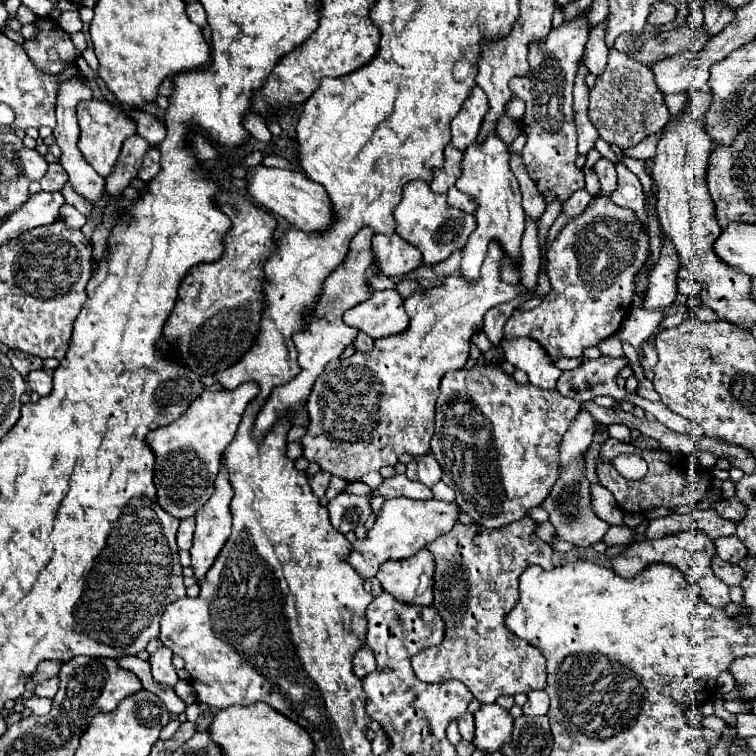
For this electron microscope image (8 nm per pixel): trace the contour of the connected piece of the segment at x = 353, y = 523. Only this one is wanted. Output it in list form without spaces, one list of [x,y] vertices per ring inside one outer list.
[[[342,492],[328,502],[330,522],[340,534],[352,532],[356,526],[364,526],[370,514],[370,500],[374,496],[356,496]]]

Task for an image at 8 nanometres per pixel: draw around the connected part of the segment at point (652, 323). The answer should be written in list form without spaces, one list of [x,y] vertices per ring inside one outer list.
[[[632,310],[626,318],[626,322],[622,322],[618,337],[621,342],[628,342],[638,352],[638,360],[642,360],[642,348],[640,344],[644,342],[662,322],[664,318],[664,310]]]

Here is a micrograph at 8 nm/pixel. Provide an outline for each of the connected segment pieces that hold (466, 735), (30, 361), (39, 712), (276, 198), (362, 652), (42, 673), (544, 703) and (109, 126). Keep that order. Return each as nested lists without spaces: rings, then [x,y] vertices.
[[[464,712],[462,716],[456,718],[456,722],[458,722],[458,730],[460,730],[462,738],[470,742],[474,738],[474,718],[472,718],[472,714]]]
[[[8,350],[6,356],[10,358],[12,362],[12,368],[20,374],[20,376],[28,376],[32,370],[38,370],[42,368],[42,360],[40,358],[31,356],[30,354],[24,354],[20,350]]]
[[[35,696],[31,699],[24,699],[24,706],[26,706],[32,714],[36,714],[36,716],[44,716],[44,714],[50,712],[52,708],[52,700]]]
[[[262,164],[246,170],[246,190],[248,194],[260,202],[270,212],[286,218],[298,230],[318,232],[332,224],[330,214],[330,198],[320,184],[314,184],[300,170],[282,170],[282,168],[266,168]]]
[[[368,646],[358,648],[354,654],[354,674],[358,678],[364,678],[366,674],[370,674],[374,670],[376,670],[376,660],[374,660],[372,650]]]
[[[42,661],[38,665],[34,676],[32,676],[32,682],[38,684],[38,682],[42,682],[42,680],[57,677],[58,672],[60,672],[60,666],[62,666],[63,663],[63,661]]]
[[[530,692],[528,702],[522,706],[526,716],[542,716],[548,712],[548,694],[546,692]]]
[[[88,100],[88,102],[78,104],[78,124],[80,124],[80,142],[78,142],[78,146],[84,154],[84,158],[94,166],[94,170],[100,176],[106,178],[116,166],[116,158],[122,150],[122,142],[136,134],[136,122],[132,118],[128,118],[120,108],[116,108],[108,102]]]

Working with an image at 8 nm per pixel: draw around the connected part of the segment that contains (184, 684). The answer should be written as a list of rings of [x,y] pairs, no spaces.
[[[180,680],[180,682],[174,686],[174,690],[176,690],[176,694],[178,694],[186,704],[194,704],[194,702],[196,702],[196,694],[194,694],[194,690],[192,690],[192,686],[190,686],[188,680]]]

